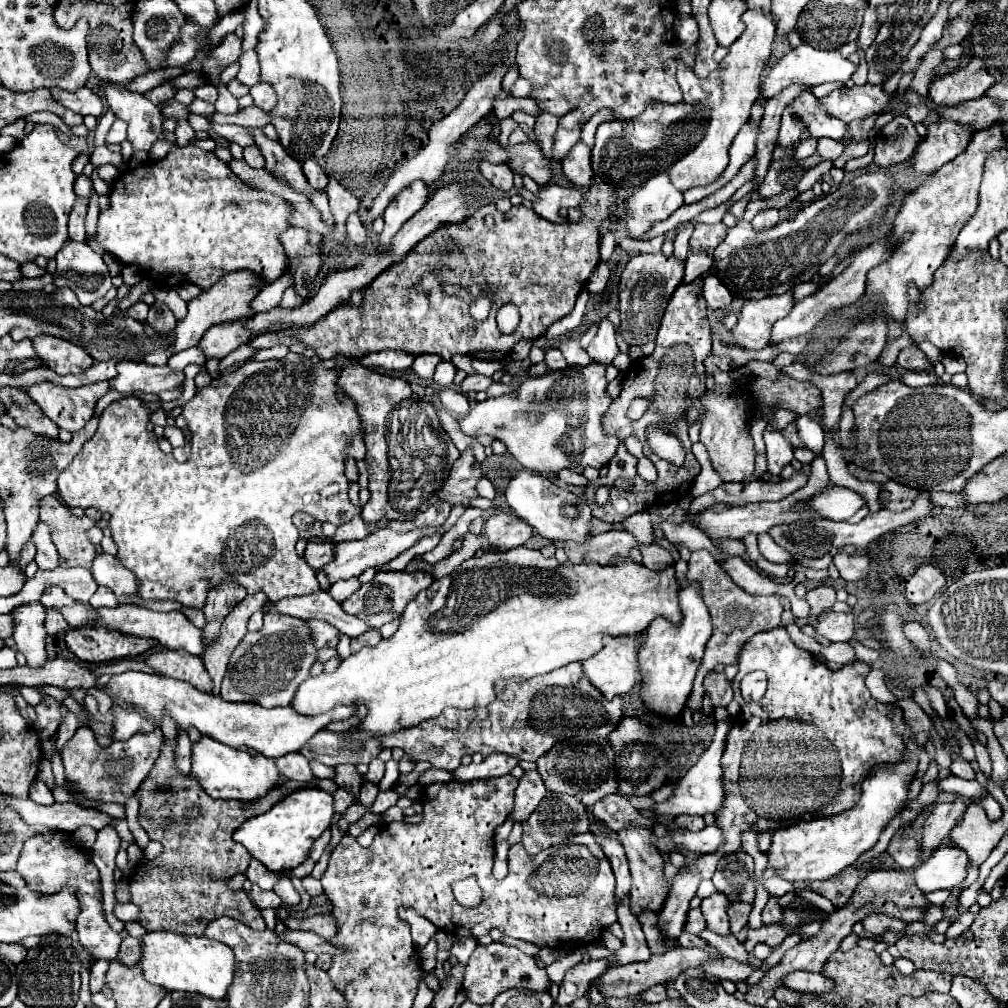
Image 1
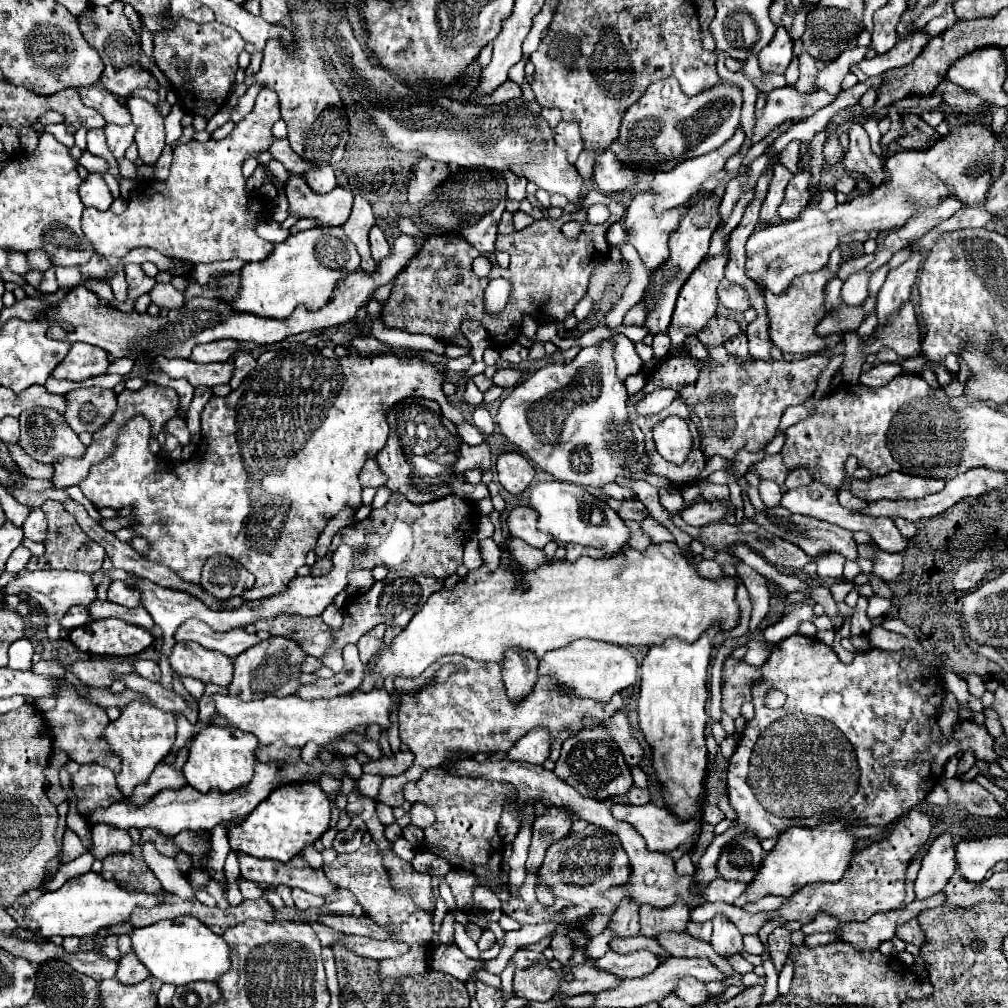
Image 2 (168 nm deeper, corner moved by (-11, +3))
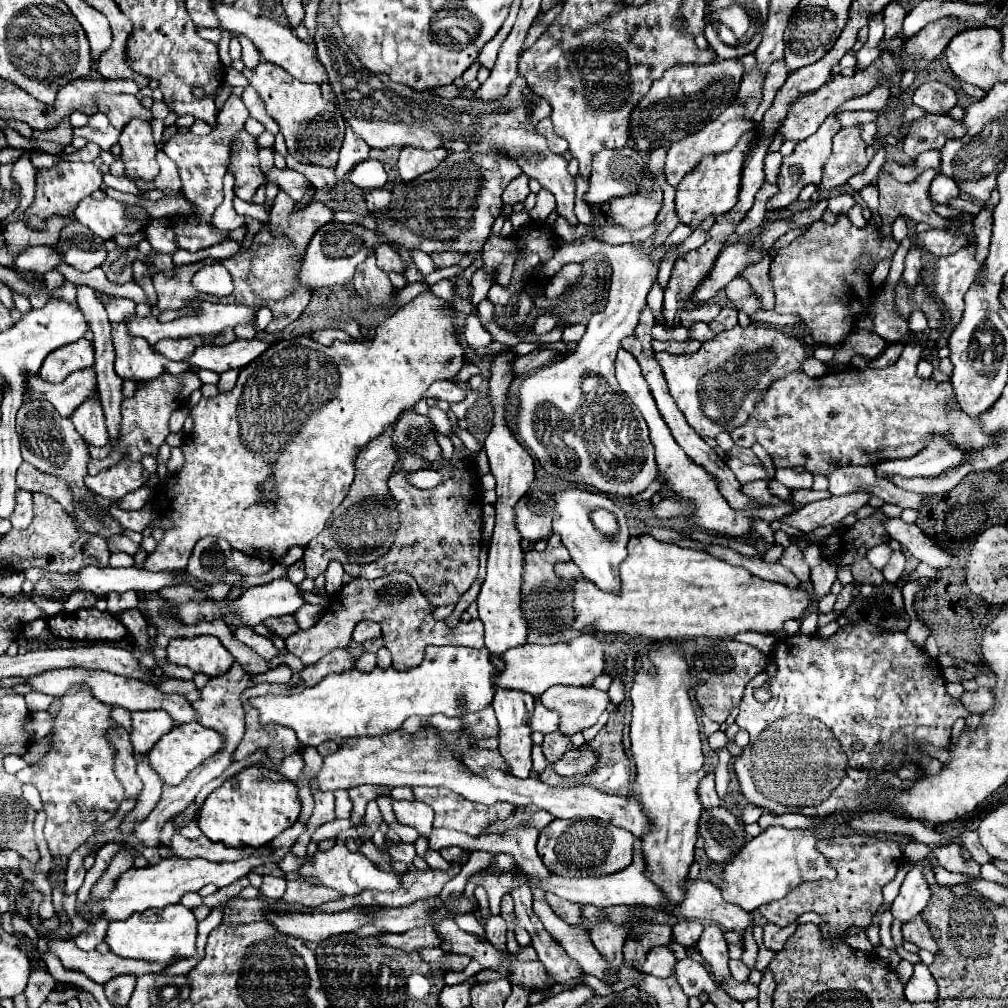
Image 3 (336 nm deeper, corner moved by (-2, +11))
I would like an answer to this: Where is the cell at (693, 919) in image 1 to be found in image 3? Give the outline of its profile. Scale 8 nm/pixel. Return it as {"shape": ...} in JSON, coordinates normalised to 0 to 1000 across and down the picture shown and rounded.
{"shape":[[[681,913],[667,919],[667,935],[673,935],[677,938],[688,938],[698,923],[698,917],[694,913]]]}

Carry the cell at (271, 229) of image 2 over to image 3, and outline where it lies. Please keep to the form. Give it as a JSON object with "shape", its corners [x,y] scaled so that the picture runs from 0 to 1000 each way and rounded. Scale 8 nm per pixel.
{"shape":[[[224,172],[222,176],[222,200],[214,206],[214,210],[210,214],[210,222],[220,230],[230,230],[242,222],[242,214],[234,212],[232,204],[230,204],[230,196],[233,194],[230,190],[232,181],[232,175]]]}

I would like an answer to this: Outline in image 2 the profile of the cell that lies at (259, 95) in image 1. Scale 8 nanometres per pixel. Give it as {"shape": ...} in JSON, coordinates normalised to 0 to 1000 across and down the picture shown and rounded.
{"shape":[[[261,87],[255,95],[251,111],[241,117],[237,123],[233,123],[231,131],[223,139],[207,139],[205,143],[178,143],[172,147],[172,163],[170,173],[164,181],[152,179],[146,181],[146,185],[128,198],[126,208],[120,212],[112,210],[100,210],[92,206],[84,206],[82,210],[82,230],[90,238],[92,246],[100,254],[116,254],[122,256],[132,246],[152,246],[166,256],[191,260],[191,262],[209,262],[217,258],[229,258],[237,256],[243,260],[259,260],[271,250],[271,242],[257,236],[253,230],[253,224],[257,216],[263,212],[263,204],[249,196],[243,185],[243,177],[240,173],[241,161],[255,154],[255,151],[265,150],[271,139],[270,125],[277,119],[277,99],[275,93],[269,87]]]}

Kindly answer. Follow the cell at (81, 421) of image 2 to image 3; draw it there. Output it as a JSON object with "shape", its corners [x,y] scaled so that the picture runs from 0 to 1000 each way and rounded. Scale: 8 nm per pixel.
{"shape":[[[95,395],[85,397],[71,413],[77,431],[91,442],[105,442],[107,440],[107,429],[103,421],[103,409]]]}

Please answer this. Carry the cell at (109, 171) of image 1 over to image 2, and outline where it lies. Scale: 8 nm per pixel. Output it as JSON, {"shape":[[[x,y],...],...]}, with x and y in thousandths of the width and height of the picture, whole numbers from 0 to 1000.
{"shape":[[[106,123],[106,125],[104,125],[106,145],[108,145],[110,153],[112,153],[116,159],[124,155],[124,149],[126,149],[128,143],[132,141],[132,133],[134,133],[134,125],[132,125],[132,123],[126,123],[126,125]]]}

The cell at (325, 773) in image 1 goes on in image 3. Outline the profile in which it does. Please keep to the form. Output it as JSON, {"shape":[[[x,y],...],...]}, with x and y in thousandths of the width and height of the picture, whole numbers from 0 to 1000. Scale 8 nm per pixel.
{"shape":[[[304,742],[300,746],[300,752],[302,752],[302,766],[300,766],[300,774],[310,774],[315,764],[319,762],[319,750],[315,748],[313,742]]]}

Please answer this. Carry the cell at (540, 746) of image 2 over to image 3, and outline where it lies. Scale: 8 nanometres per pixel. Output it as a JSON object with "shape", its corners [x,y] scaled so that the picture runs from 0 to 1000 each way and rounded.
{"shape":[[[532,696],[532,704],[530,704],[530,712],[528,712],[528,724],[536,724],[540,728],[554,724],[554,714],[556,708],[550,704],[544,704],[538,696]]]}

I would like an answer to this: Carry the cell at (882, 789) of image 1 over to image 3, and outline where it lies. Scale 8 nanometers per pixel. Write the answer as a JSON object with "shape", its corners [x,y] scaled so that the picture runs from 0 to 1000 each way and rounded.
{"shape":[[[764,819],[754,829],[746,831],[732,847],[716,861],[714,885],[718,893],[732,897],[740,905],[748,905],[756,897],[778,891],[796,875],[812,871],[829,871],[827,861],[810,845],[810,831],[806,823],[782,823],[778,819]]]}

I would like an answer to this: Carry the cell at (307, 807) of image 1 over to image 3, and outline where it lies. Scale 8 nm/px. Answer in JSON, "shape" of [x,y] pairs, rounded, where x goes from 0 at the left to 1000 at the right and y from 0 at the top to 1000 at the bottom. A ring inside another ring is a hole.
{"shape":[[[250,760],[238,766],[236,770],[224,774],[218,782],[214,782],[198,800],[194,815],[202,829],[212,835],[220,835],[222,839],[236,841],[248,839],[258,841],[262,837],[248,837],[248,835],[268,835],[278,825],[288,821],[298,808],[298,794],[294,788],[292,776],[280,772],[276,766]],[[232,776],[236,782],[232,784]]]}

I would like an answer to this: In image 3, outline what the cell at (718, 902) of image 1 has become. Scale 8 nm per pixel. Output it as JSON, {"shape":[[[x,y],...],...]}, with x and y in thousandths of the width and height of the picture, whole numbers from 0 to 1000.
{"shape":[[[700,917],[690,940],[696,946],[698,954],[704,956],[704,966],[708,968],[708,974],[714,978],[724,968],[722,935],[718,933],[716,921],[710,917]]]}

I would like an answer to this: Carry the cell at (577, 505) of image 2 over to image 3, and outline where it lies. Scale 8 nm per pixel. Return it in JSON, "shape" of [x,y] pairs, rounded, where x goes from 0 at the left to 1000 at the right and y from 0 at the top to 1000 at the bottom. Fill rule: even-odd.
{"shape":[[[556,484],[550,488],[548,494],[552,496],[552,508],[554,508],[554,514],[548,518],[548,524],[552,530],[558,532],[558,538],[567,552],[567,558],[577,565],[579,573],[589,577],[595,585],[605,587],[605,589],[615,589],[615,558],[621,554],[621,542],[625,536],[623,518],[621,518],[619,508],[615,506],[615,502],[611,502],[601,490],[581,488],[581,486],[573,486],[573,484]],[[593,504],[601,504],[611,512],[615,524],[609,534],[599,532],[587,520],[585,510],[587,510],[587,506],[593,506]]]}

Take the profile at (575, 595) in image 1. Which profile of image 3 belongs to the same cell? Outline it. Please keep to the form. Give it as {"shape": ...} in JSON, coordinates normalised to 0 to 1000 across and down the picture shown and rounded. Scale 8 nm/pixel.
{"shape":[[[647,532],[625,534],[623,538],[623,554],[615,562],[617,573],[617,589],[607,591],[597,587],[585,575],[569,577],[569,605],[571,615],[567,617],[569,625],[577,625],[583,619],[589,621],[591,627],[605,629],[623,629],[627,633],[647,633],[647,635],[681,635],[681,633],[728,633],[734,627],[754,627],[754,629],[770,629],[780,631],[778,617],[794,615],[802,609],[802,601],[806,599],[804,587],[794,581],[784,583],[778,577],[764,577],[744,569],[740,563],[726,562],[718,556],[704,552],[702,548],[692,548],[685,544],[675,544],[665,538],[655,538]]]}

